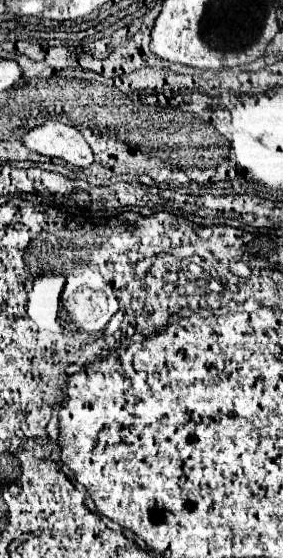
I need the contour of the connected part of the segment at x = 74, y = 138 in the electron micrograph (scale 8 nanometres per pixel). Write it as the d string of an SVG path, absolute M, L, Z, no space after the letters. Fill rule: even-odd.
M48 121L30 129L24 143L40 155L58 157L79 168L87 168L94 163L94 153L84 135L76 127L58 121Z

